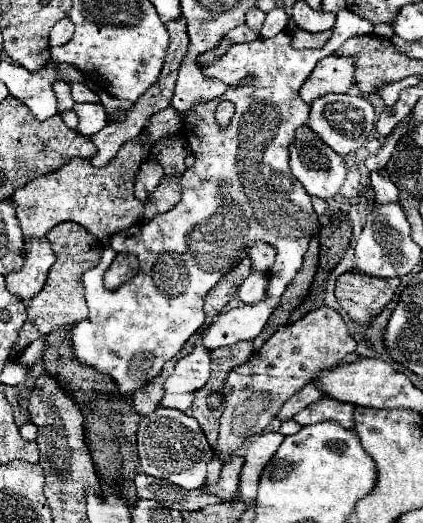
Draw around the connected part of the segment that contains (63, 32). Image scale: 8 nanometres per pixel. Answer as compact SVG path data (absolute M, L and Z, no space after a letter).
M66 17L60 19L50 31L50 45L66 45L74 35L74 23Z

